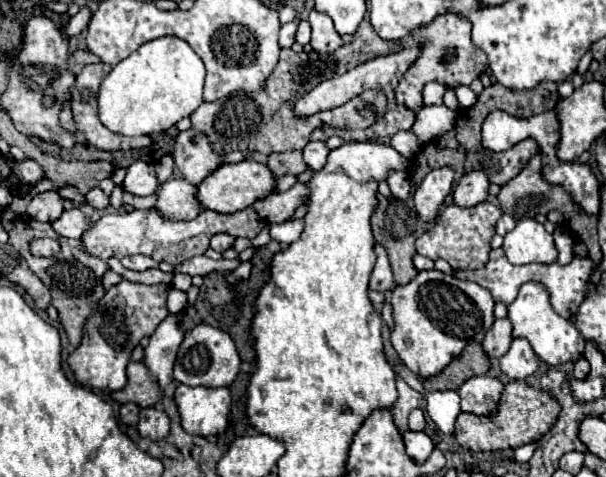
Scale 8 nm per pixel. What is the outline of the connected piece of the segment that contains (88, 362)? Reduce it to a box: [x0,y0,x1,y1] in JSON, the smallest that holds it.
[68,280,166,392]

